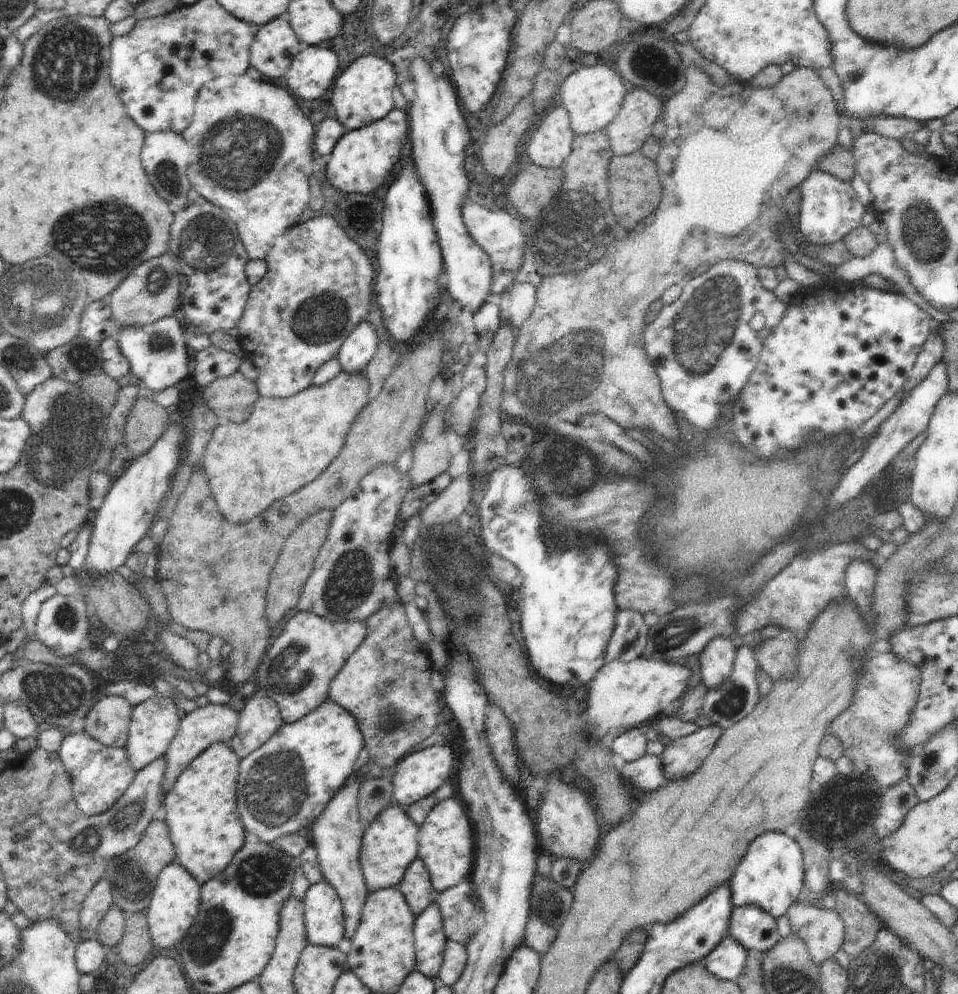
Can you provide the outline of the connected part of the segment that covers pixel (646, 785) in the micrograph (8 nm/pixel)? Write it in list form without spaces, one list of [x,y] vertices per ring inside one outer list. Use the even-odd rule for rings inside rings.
[[[644,755],[638,760],[619,763],[622,781],[625,778],[638,790],[654,790],[664,780],[661,758],[655,755]]]

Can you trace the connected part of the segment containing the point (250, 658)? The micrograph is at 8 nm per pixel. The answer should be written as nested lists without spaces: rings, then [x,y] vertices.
[[[412,344],[412,348],[401,357],[397,367],[386,379],[380,394],[358,413],[340,454],[330,466],[304,488],[278,499],[252,522],[235,525],[220,516],[204,470],[192,473],[177,502],[172,505],[167,503],[163,507],[160,517],[167,517],[169,526],[162,543],[157,546],[158,568],[153,582],[158,582],[163,587],[174,622],[191,631],[209,632],[214,638],[231,644],[233,649],[225,666],[226,677],[239,687],[254,678],[263,655],[272,643],[266,618],[267,588],[270,575],[288,537],[310,515],[323,510],[334,511],[353,495],[354,489],[370,471],[384,463],[394,465],[400,455],[415,443],[424,424],[422,418],[427,413],[425,402],[431,382],[438,376],[442,366],[442,356],[438,356],[440,346],[442,344]]]

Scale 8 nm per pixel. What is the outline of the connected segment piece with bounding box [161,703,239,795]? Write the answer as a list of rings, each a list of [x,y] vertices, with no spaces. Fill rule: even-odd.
[[[210,703],[206,707],[198,707],[191,713],[182,713],[177,733],[174,735],[166,754],[165,777],[161,786],[163,794],[168,794],[176,782],[176,779],[186,770],[187,766],[209,746],[214,743],[226,744],[236,734],[239,713],[228,705],[214,705]]]

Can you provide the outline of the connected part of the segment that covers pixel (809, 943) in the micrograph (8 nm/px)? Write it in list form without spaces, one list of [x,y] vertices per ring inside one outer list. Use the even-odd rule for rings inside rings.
[[[796,901],[785,914],[790,921],[791,932],[801,938],[808,949],[809,955],[817,965],[825,960],[834,957],[834,954],[841,949],[845,937],[845,922],[835,910],[822,908],[819,904],[806,904]]]

